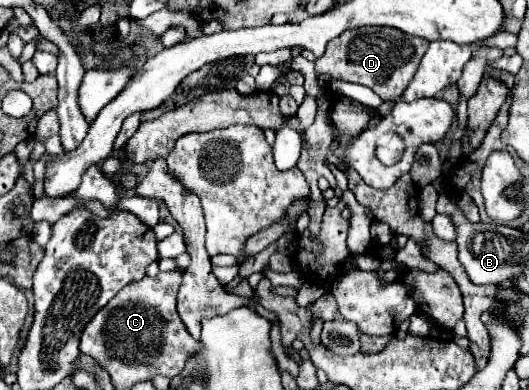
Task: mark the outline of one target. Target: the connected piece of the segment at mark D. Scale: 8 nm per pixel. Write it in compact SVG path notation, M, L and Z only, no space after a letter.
M362 26L356 30L346 30L344 34L328 42L324 56L316 62L316 74L328 74L336 80L368 86L384 102L394 102L412 80L426 48L426 40L408 36L402 30L390 26Z

